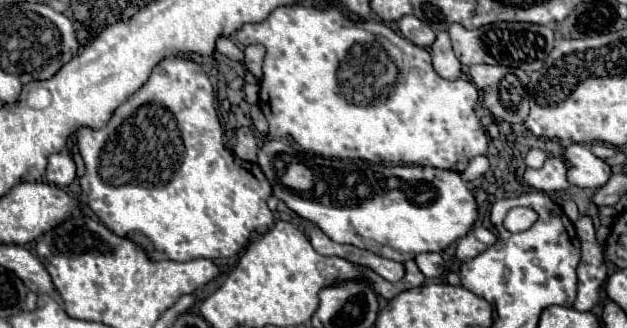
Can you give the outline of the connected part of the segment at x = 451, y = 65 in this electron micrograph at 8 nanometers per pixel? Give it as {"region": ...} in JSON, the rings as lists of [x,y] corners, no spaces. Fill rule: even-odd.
{"region":[[[444,30],[436,32],[436,40],[430,46],[430,54],[432,54],[432,64],[434,70],[446,78],[446,80],[456,80],[462,74],[462,64],[458,62],[458,58],[452,52],[452,44],[450,38]]]}

